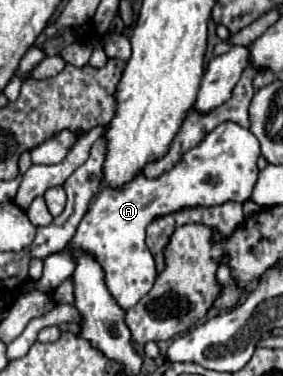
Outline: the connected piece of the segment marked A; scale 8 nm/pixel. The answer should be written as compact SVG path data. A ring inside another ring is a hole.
M227 121L215 127L197 147L189 149L173 169L165 171L157 179L149 179L143 173L121 185L119 189L111 189L105 185L91 201L87 215L79 223L71 243L61 253L49 255L45 259L43 277L39 281L27 281L19 293L41 289L51 293L61 281L69 279L75 269L75 261L71 259L71 249L85 249L91 253L101 267L105 269L105 281L111 295L123 309L133 307L145 293L151 291L155 283L155 261L151 251L145 245L145 229L159 215L169 215L187 207L213 207L223 205L227 201L247 201L253 193L253 185L257 181L257 159L261 155L261 147L257 137L243 129L241 125Z

